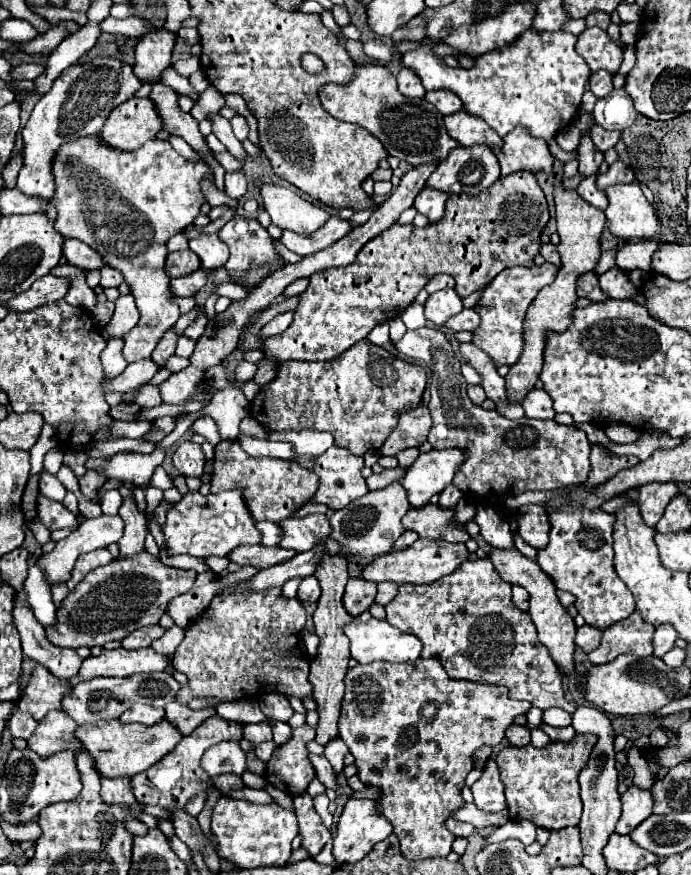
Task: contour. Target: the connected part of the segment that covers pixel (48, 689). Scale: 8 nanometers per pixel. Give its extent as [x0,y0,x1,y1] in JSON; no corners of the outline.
[19,665,71,723]

